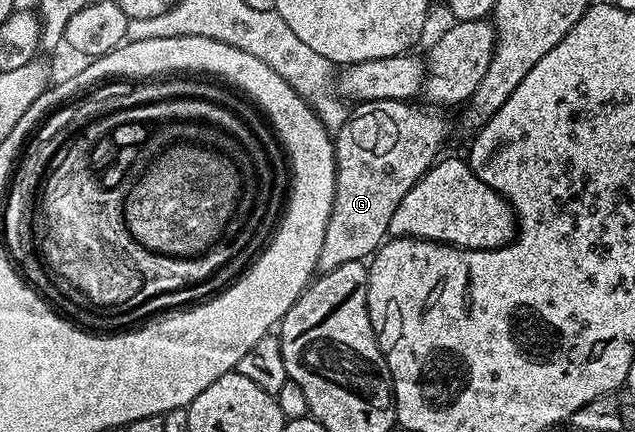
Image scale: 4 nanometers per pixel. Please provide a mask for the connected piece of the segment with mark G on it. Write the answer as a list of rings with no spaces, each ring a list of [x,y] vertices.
[[[404,99],[365,100],[359,106],[362,108],[355,115],[353,112],[346,124],[333,136],[336,189],[332,213],[328,217],[328,229],[324,229],[324,245],[320,245],[319,272],[331,271],[336,269],[336,265],[362,261],[373,256],[387,238],[392,213],[396,213],[396,205],[404,201],[404,193],[408,193],[408,189],[412,189],[418,178],[434,166],[439,158],[438,150],[446,139],[446,119],[437,115],[442,114],[437,110],[413,105],[413,102]]]

